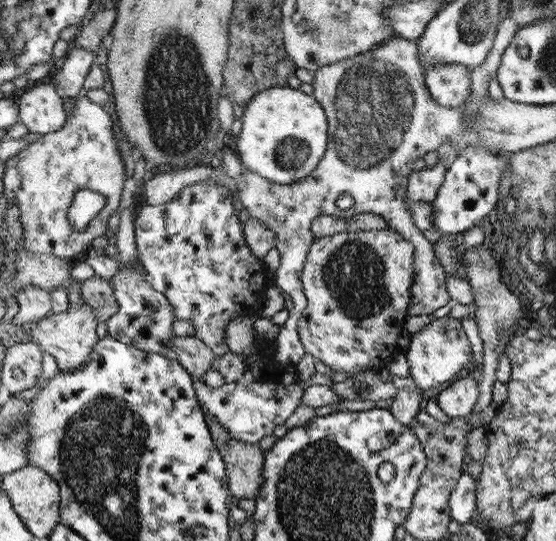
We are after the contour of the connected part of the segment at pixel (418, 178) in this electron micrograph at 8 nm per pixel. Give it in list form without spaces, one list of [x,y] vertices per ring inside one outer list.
[[[438,160],[431,169],[426,168],[411,175],[411,183],[408,183],[408,196],[412,201],[434,202],[438,189],[445,180],[445,173],[450,161],[446,164]]]

